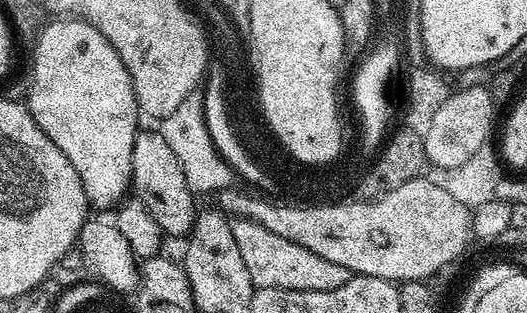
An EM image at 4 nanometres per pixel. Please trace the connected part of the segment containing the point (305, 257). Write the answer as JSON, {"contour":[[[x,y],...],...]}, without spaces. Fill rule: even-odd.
{"contour":[[[250,220],[232,221],[235,243],[243,253],[243,263],[251,273],[254,289],[282,288],[283,290],[335,290],[335,286],[343,286],[351,273],[336,262],[327,262],[319,254],[307,250],[307,246],[299,246],[299,242],[291,242],[281,238],[279,234],[261,226],[259,222]]]}

